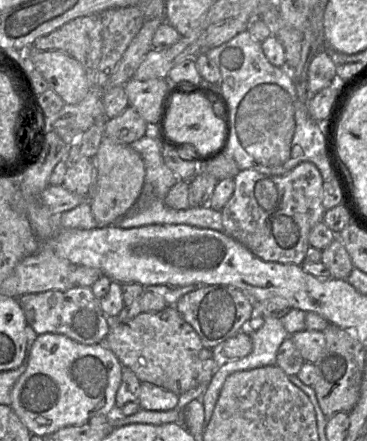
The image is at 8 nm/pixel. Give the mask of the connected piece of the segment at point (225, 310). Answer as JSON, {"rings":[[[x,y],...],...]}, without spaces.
{"rings":[[[208,285],[181,296],[175,309],[195,330],[207,348],[218,348],[227,339],[244,329],[253,315],[254,302],[242,291],[227,285]]]}

